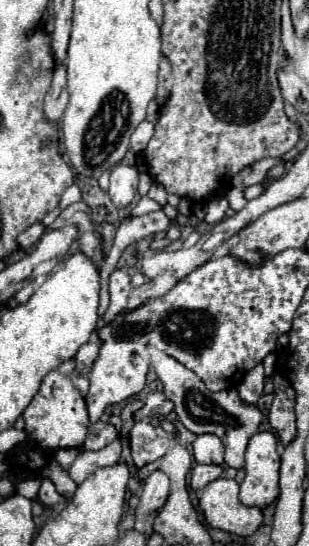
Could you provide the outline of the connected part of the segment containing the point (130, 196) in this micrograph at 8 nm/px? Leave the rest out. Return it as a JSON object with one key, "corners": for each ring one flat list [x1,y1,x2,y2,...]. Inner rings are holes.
{"corners":[[120,163,110,171,108,195,110,195,112,203,118,209,128,207,136,199,136,189,138,189,138,171,136,171,136,167,128,167,128,165]]}

